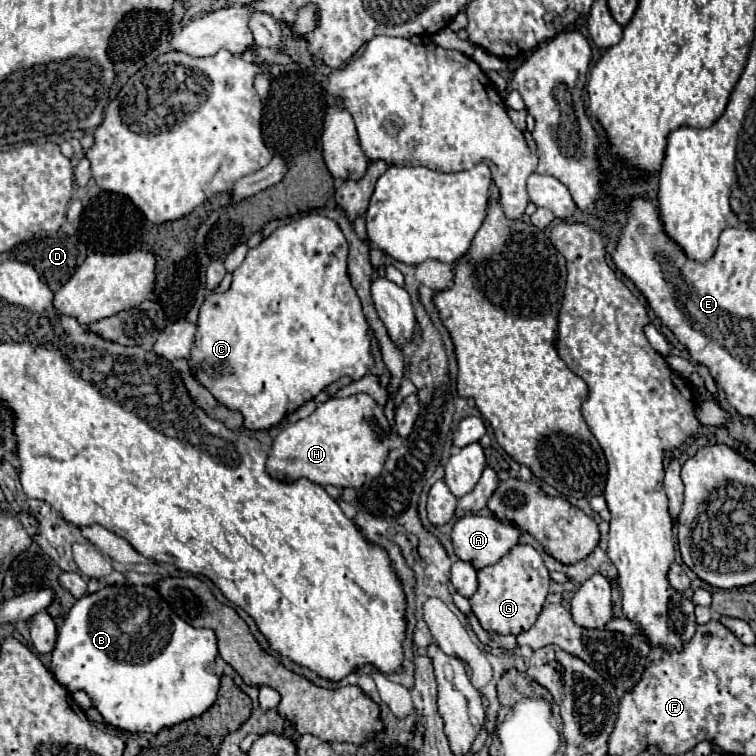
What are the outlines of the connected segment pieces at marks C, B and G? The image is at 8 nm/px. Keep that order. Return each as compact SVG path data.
M316 212L294 218L290 224L284 224L280 228L276 228L268 238L264 238L256 248L248 250L244 262L234 270L234 280L232 286L226 292L216 292L218 284L224 278L224 270L222 270L222 262L210 262L208 270L206 270L206 298L204 304L198 312L198 330L196 330L196 338L192 344L192 352L188 358L188 366L194 374L194 378L226 408L236 410L244 416L244 428L246 430L266 430L272 428L276 424L280 424L282 418L286 418L288 414L296 412L304 402L316 398L328 384L336 382L340 376L350 376L352 380L360 380L372 366L374 366L374 356L372 356L372 338L368 334L368 322L362 314L362 306L360 300L356 296L356 290L350 284L348 278L348 242L340 230L340 226L326 216L320 216Z
M106 586L102 590L98 590L96 594L90 594L90 596L82 596L80 600L76 600L76 604L72 606L72 610L68 612L60 632L58 632L58 640L56 640L56 648L52 652L52 662L50 662L50 670L54 674L54 678L58 680L60 686L64 686L70 694L82 690L90 696L92 700L92 706L102 714L102 718L112 724L114 728L120 728L120 730L126 730L126 732L152 732L156 734L158 730L162 728L170 728L170 726L176 726L180 722L186 722L186 720L192 720L200 714L204 714L212 702L216 700L216 694L218 694L218 676L212 674L208 670L208 664L212 664L218 656L218 648L216 648L216 636L212 630L206 630L206 628L192 628L190 624L186 624L184 620L180 620L172 610L170 606L160 600L160 594L150 588L150 586Z
M518 544L500 562L478 572L478 590L470 598L472 610L486 632L518 636L536 624L544 598L548 596L550 582L552 578L542 556L530 544Z

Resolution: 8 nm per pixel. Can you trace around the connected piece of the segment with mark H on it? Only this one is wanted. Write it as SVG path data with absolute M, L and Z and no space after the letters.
M356 394L348 398L330 398L304 420L296 424L288 424L272 442L272 450L266 462L268 474L282 480L282 482L296 482L300 478L308 478L320 486L338 486L338 488L360 488L364 482L374 480L380 474L386 458L388 458L388 438L390 438L390 424L384 416L384 410L368 396Z

